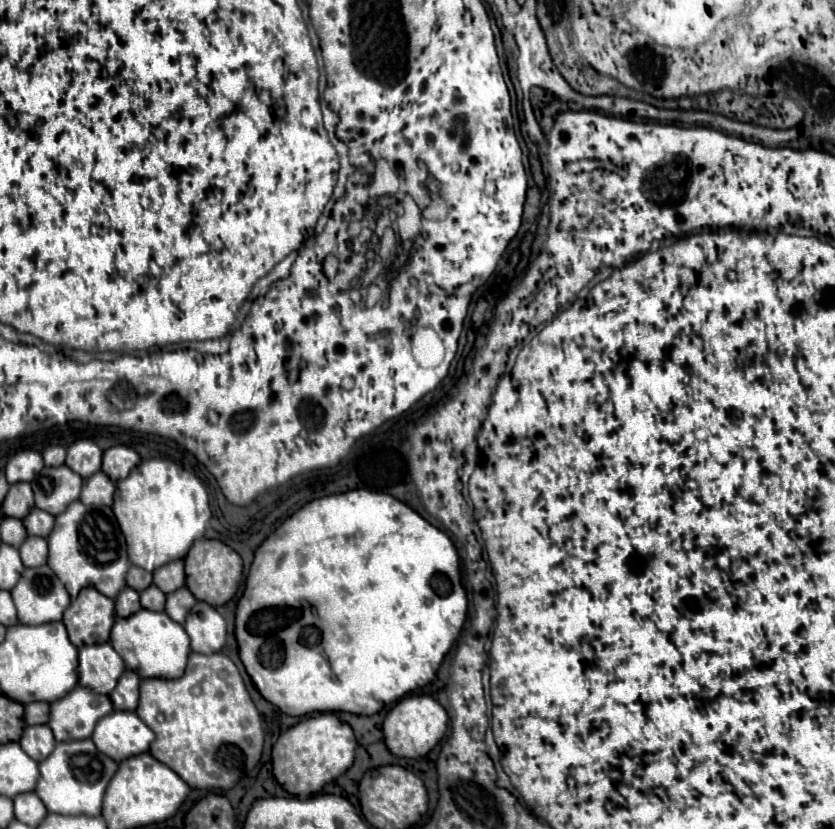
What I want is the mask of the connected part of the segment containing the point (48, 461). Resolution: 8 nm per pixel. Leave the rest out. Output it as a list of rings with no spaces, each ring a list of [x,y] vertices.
[[[48,446],[44,452],[44,464],[46,466],[60,466],[64,464],[64,456],[66,456],[66,450],[62,446]]]

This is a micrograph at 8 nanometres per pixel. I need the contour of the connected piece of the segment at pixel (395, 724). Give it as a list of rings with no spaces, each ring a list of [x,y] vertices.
[[[412,694],[402,698],[386,716],[384,724],[382,724],[382,732],[384,732],[384,742],[388,746],[388,750],[394,756],[400,758],[420,758],[426,756],[446,734],[448,728],[448,716],[446,710],[430,696],[424,694]]]

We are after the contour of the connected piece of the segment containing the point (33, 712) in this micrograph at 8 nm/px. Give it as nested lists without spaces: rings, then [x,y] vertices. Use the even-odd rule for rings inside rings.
[[[48,702],[26,704],[24,720],[26,720],[28,726],[32,726],[32,724],[48,724],[48,718],[50,718],[50,704]]]

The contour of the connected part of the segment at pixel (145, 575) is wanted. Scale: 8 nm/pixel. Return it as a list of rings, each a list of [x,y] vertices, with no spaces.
[[[130,566],[128,576],[126,576],[126,584],[128,584],[132,590],[142,592],[144,588],[148,588],[148,586],[152,584],[152,574],[150,574],[150,572],[144,572],[144,568]]]

